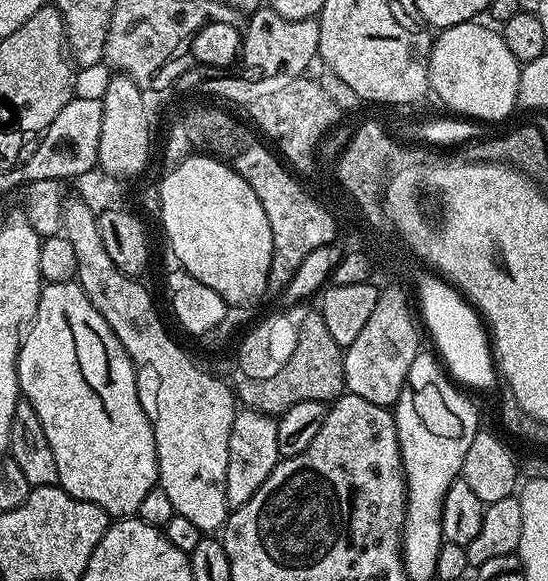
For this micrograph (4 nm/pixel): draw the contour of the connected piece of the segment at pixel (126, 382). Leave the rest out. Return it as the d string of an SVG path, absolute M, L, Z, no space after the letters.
M78 281L48 282L37 304L37 316L23 336L17 360L19 389L33 408L57 464L58 485L69 496L97 504L112 519L138 515L141 500L159 480L159 461L149 416L137 396L137 380L131 358L121 340L93 308Z

